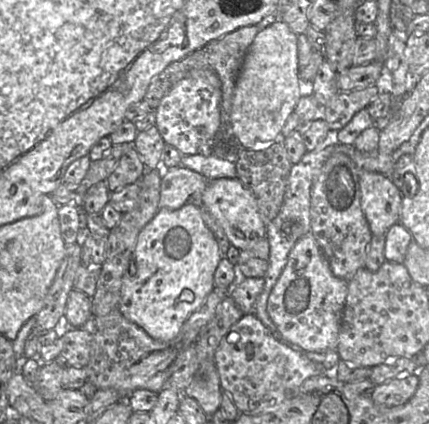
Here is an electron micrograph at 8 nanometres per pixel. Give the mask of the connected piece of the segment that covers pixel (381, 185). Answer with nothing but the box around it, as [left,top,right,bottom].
[358,170,402,236]

